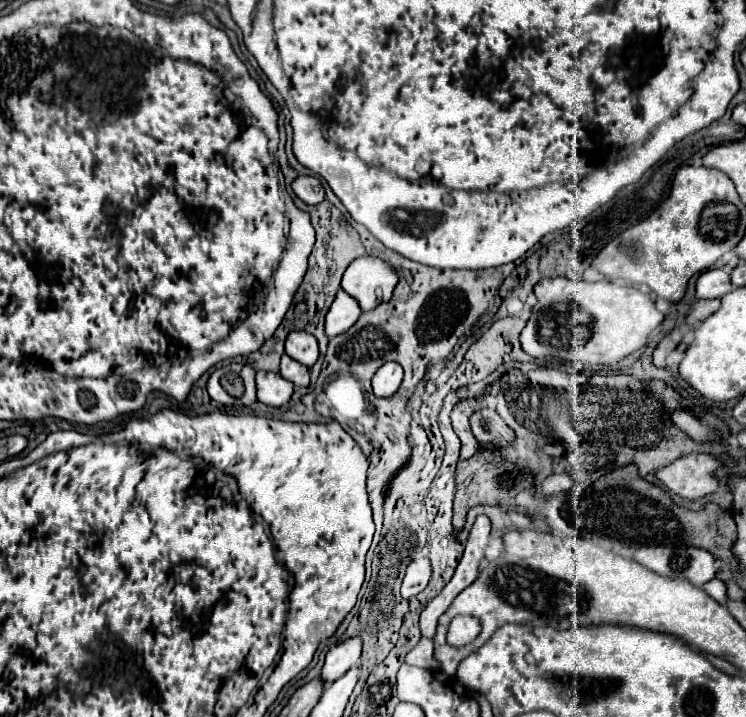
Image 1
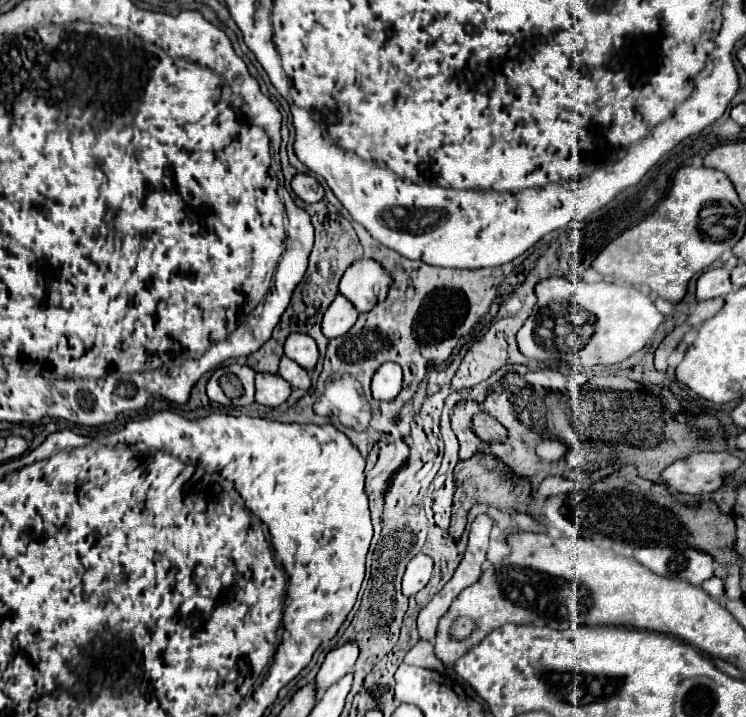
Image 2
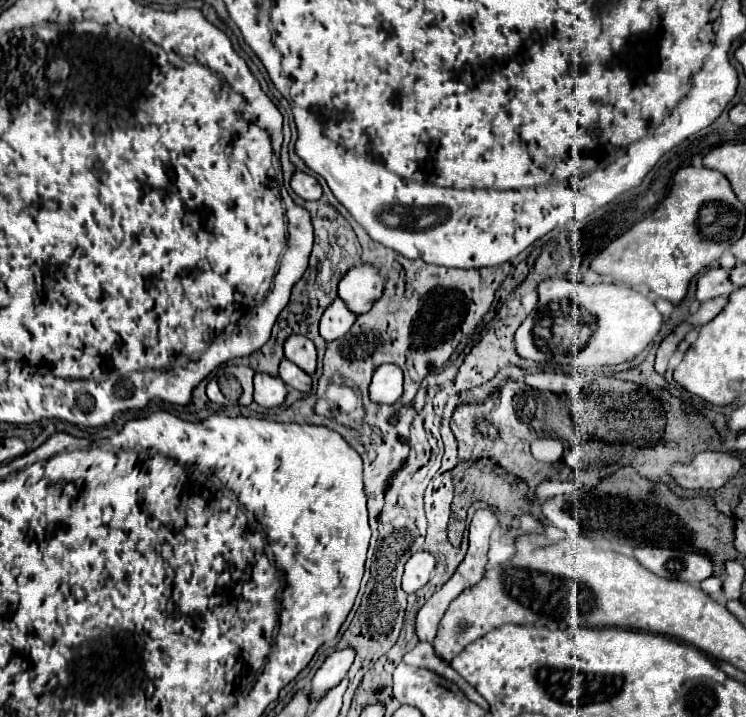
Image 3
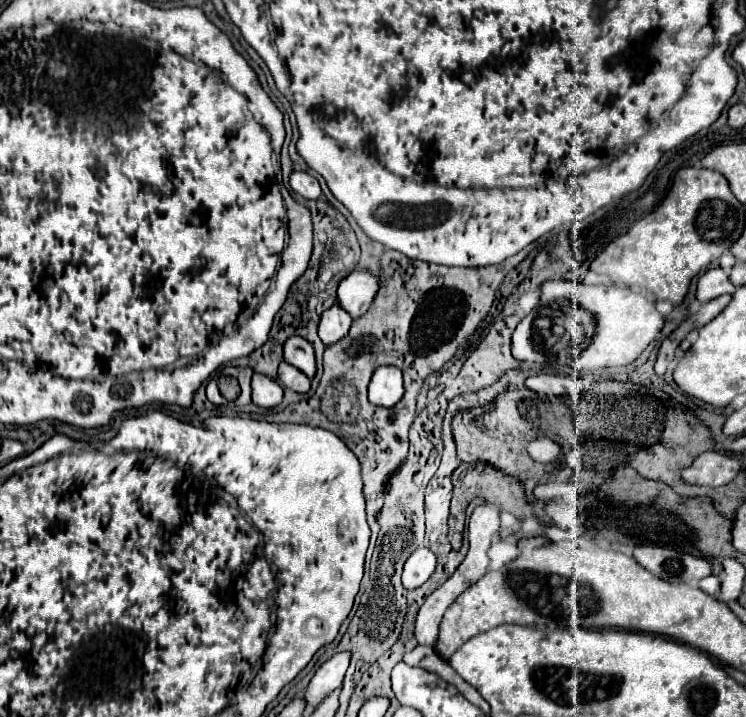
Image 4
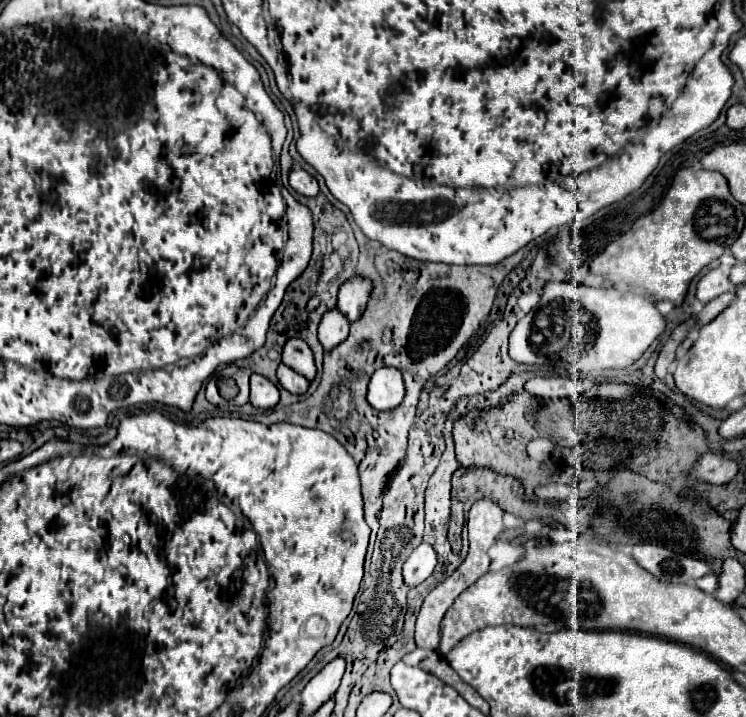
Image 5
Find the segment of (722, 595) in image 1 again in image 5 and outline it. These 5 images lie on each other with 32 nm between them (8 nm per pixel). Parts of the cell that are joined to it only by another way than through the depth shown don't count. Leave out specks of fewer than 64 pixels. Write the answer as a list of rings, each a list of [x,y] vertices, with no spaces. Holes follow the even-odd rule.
[[[708,574],[708,576],[700,578],[700,580],[696,582],[696,586],[698,586],[700,590],[708,592],[708,594],[714,594],[714,590],[716,590],[716,586],[718,586],[718,578],[716,578],[714,574]]]

